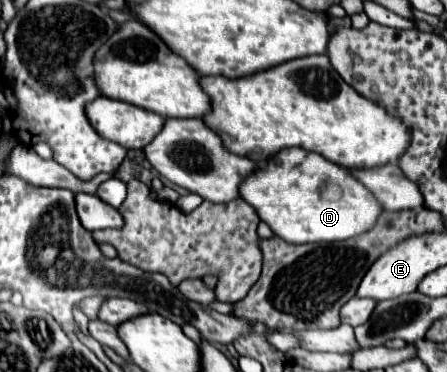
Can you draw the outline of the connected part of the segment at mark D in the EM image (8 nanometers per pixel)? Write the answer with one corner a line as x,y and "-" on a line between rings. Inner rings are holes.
279,151
279,155
271,155
265,167
243,179
239,197
251,203
259,219
289,243
351,239
369,231
381,215
381,207
371,191
353,179
347,169
327,163
321,155
307,155
307,151

